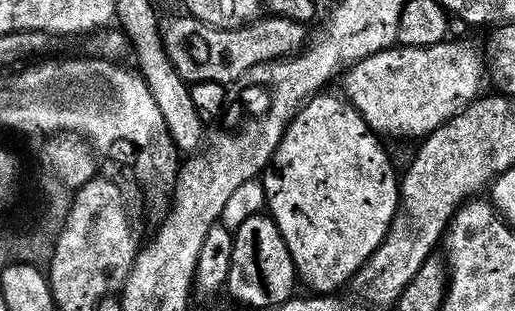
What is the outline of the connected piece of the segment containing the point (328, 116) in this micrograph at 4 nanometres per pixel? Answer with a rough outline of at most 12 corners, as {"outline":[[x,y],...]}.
{"outline":[[343,96],[263,174],[299,280],[332,295],[386,239],[400,181]]}

